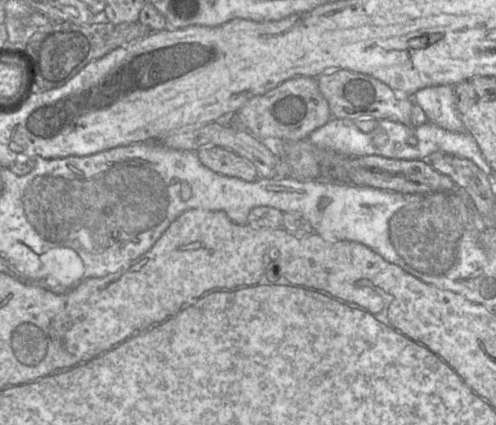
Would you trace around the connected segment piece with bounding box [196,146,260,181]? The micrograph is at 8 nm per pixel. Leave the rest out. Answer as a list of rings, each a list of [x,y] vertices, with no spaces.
[[[207,146],[196,153],[200,162],[216,173],[244,181],[256,181],[260,178],[255,167],[249,161],[226,148]]]

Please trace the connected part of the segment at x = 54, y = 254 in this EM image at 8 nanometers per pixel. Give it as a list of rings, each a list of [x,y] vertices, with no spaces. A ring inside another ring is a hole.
[[[53,247],[42,254],[46,258],[45,262],[42,262],[43,276],[47,276],[45,282],[32,282],[30,285],[41,286],[54,292],[64,292],[61,290],[69,290],[76,284],[84,281],[85,266],[84,262],[79,254],[71,247]]]

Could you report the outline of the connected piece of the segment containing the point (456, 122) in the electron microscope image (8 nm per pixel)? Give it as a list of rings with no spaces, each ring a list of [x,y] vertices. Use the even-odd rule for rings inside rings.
[[[448,85],[426,87],[413,95],[413,101],[426,114],[428,121],[451,131],[466,132],[461,115],[455,106],[454,87]]]

